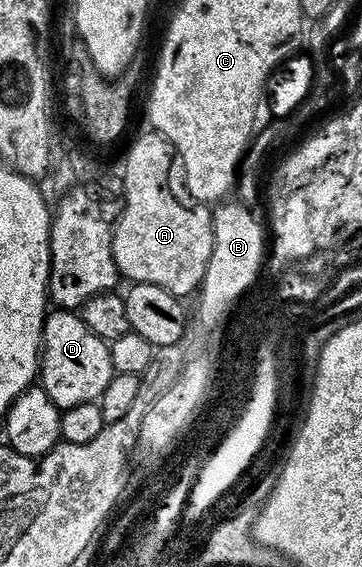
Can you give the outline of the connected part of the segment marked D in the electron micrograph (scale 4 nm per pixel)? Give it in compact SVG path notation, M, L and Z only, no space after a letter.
M52 310L44 318L44 339L40 349L40 370L38 373L39 387L46 390L46 394L63 410L70 406L82 406L82 402L99 401L102 390L106 390L112 377L112 363L110 362L109 341L98 338L90 326L86 326L83 315L72 310Z

